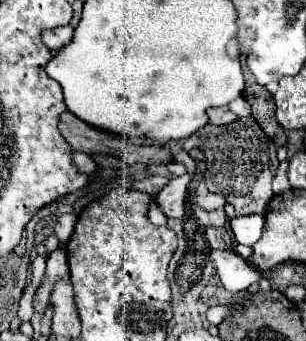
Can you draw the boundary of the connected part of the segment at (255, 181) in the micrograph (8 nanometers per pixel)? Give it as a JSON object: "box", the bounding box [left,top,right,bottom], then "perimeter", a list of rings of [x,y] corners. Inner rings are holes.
{"box":[183,116,277,216],"perimeter":[[[253,116],[239,118],[227,126],[203,126],[197,134],[189,136],[183,144],[185,150],[199,148],[207,158],[205,184],[213,194],[221,194],[237,212],[237,216],[265,214],[267,204],[273,198],[271,180],[277,172],[277,146],[261,130]]]}

